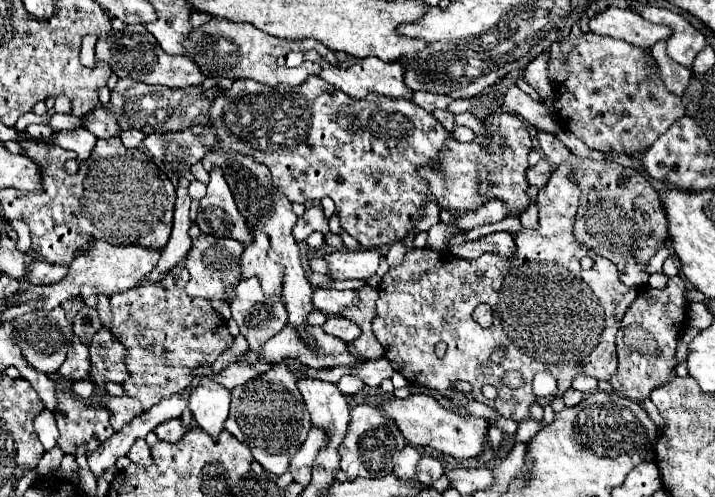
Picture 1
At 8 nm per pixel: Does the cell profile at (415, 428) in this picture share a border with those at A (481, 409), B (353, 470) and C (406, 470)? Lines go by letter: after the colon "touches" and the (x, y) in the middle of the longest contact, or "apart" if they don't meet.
A: touches (478, 416)
B: touches (395, 423)
C: touches (414, 445)

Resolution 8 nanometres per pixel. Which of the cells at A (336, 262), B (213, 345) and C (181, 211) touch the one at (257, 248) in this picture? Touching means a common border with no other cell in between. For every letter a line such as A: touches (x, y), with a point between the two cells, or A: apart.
A: apart
B: apart
C: apart

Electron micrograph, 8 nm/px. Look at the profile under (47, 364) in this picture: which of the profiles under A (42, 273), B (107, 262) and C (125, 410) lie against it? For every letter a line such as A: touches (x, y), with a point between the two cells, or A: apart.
A: apart
B: touches (49, 309)
C: apart

